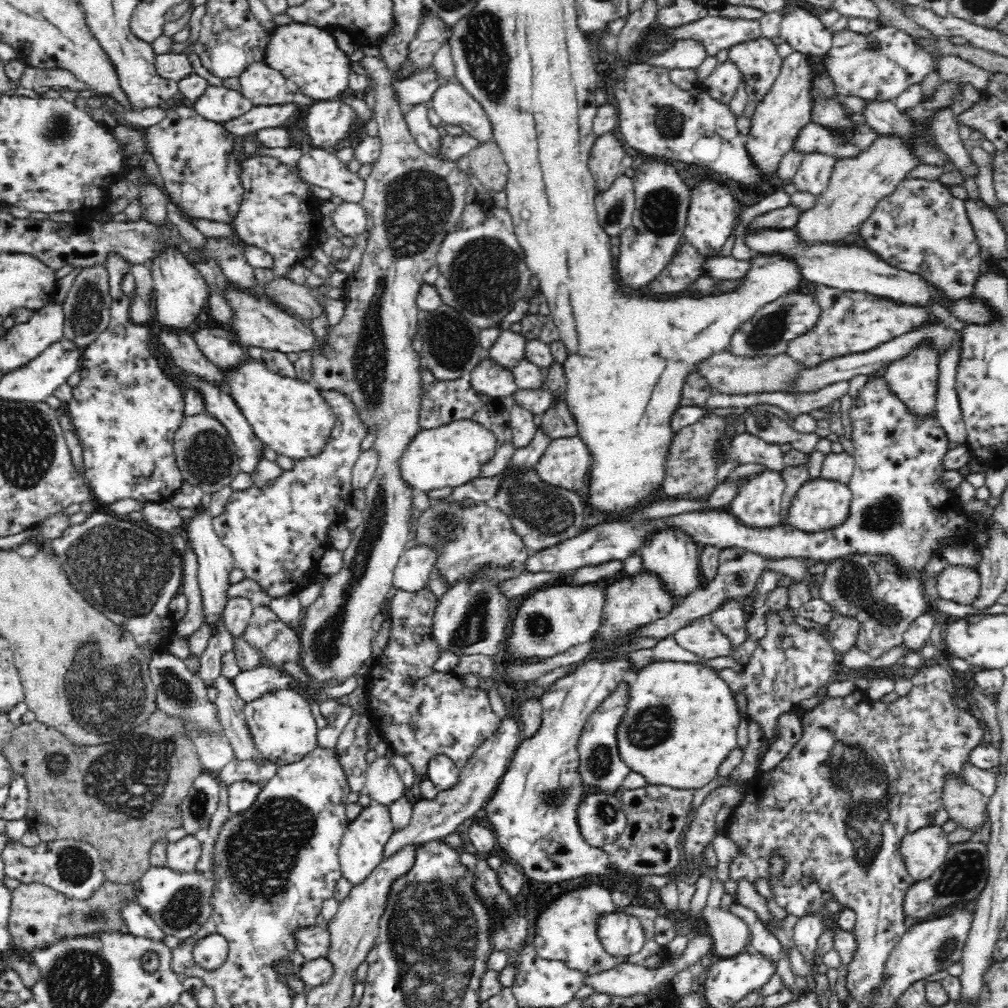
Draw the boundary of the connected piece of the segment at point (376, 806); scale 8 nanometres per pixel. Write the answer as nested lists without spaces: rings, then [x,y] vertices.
[[[371,801],[369,806],[362,808],[357,818],[350,821],[345,829],[338,846],[339,865],[343,875],[352,884],[356,884],[362,882],[363,878],[366,878],[368,873],[383,861],[380,855],[382,848],[395,832],[389,805]]]

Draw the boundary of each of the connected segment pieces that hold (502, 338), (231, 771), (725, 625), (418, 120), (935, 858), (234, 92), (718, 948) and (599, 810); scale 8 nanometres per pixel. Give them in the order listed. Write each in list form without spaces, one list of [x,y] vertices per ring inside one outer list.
[[[508,329],[501,331],[489,356],[496,363],[500,363],[508,368],[513,368],[523,360],[526,354],[526,345],[529,341],[521,332],[514,332]]]
[[[236,758],[224,766],[220,772],[212,774],[212,777],[220,786],[230,787],[231,784],[242,781],[264,784],[278,771],[279,769],[272,762],[258,767],[254,761],[243,761]]]
[[[727,599],[721,606],[709,615],[712,624],[728,638],[735,646],[742,644],[747,638],[747,614],[742,599]]]
[[[424,105],[407,108],[405,116],[416,145],[425,155],[430,155],[434,159],[438,159],[438,161],[454,163],[454,161],[446,157],[444,138],[440,136],[438,128],[428,120],[427,108]]]
[[[941,826],[907,835],[901,842],[900,850],[912,884],[930,878],[942,866],[949,847],[947,833]]]
[[[209,86],[200,99],[191,103],[202,117],[210,121],[226,123],[252,108],[252,102],[242,95],[238,87]]]
[[[712,871],[713,882],[706,906],[701,912],[702,920],[708,928],[708,932],[711,932],[715,938],[714,954],[728,958],[746,950],[751,932],[744,921],[736,919],[735,915],[723,911],[720,907],[724,889],[722,889],[722,883],[716,881],[714,874],[715,871]]]
[[[588,791],[578,809],[578,822],[590,846],[600,849],[604,844],[618,839],[627,824],[618,793]]]

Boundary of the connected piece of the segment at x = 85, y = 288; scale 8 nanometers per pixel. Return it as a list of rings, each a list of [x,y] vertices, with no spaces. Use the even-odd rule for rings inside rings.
[[[104,263],[82,267],[74,278],[67,299],[63,302],[65,314],[63,334],[68,338],[73,338],[74,342],[80,346],[86,347],[90,342],[94,342],[98,334],[107,326],[112,302],[109,278],[110,275]]]

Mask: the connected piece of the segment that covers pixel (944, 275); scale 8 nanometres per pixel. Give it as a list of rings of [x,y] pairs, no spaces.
[[[904,179],[892,194],[883,199],[869,221],[859,230],[865,246],[892,266],[912,270],[928,278],[930,282],[936,282],[947,294],[952,294],[953,298],[974,291],[984,264],[965,201],[954,197],[948,187],[936,180],[918,179]]]

